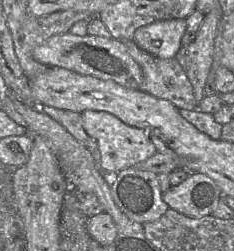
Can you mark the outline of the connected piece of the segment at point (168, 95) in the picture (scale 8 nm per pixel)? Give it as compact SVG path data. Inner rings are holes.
M134 40L123 42L130 56L142 69L143 82L139 90L168 100L178 109L197 109L198 102L192 84L175 57L161 59L139 48Z

